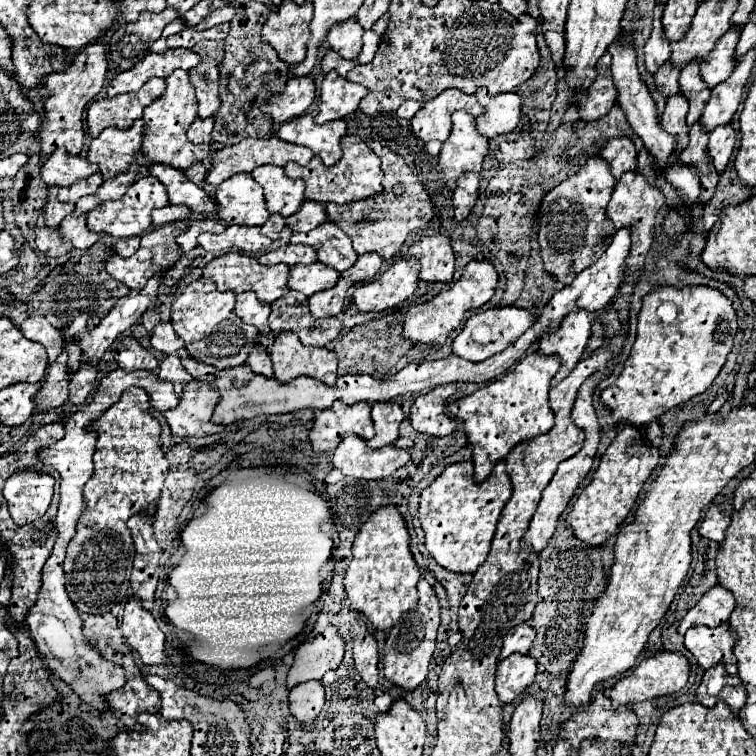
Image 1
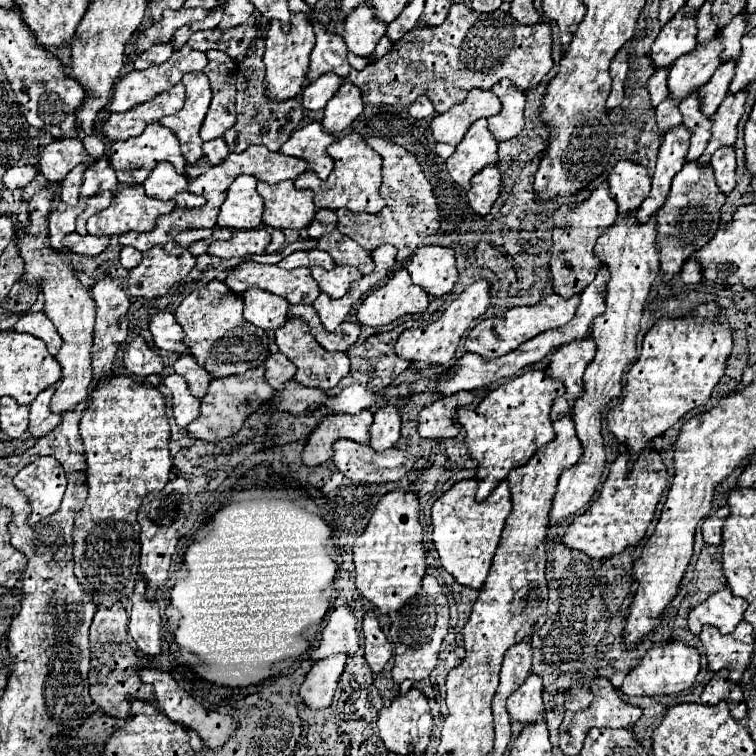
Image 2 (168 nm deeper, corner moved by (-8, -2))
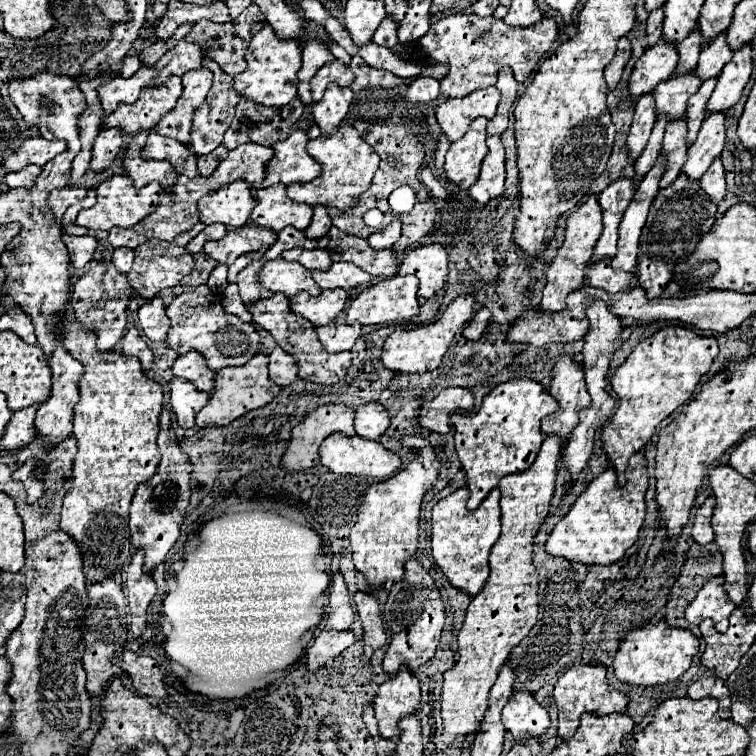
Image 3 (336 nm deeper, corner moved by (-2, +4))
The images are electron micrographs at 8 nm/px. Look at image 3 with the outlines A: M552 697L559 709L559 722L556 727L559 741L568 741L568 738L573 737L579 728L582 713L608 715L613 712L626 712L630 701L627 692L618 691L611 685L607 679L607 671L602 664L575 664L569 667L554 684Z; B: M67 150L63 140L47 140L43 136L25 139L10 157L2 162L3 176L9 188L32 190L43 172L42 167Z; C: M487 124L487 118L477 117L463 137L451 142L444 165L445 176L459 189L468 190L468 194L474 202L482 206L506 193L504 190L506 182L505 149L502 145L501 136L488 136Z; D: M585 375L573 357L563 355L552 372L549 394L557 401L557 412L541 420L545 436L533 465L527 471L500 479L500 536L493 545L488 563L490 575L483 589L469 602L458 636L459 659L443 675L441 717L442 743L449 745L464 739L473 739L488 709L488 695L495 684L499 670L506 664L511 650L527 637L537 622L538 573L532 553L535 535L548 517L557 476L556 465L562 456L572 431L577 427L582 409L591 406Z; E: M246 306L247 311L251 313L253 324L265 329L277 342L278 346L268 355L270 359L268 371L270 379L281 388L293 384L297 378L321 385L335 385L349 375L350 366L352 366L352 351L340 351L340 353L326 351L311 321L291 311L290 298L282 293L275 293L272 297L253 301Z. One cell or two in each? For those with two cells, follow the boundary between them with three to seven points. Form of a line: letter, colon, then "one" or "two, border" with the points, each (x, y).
A: one
B: two, border (41, 167), (29, 164), (19, 171), (3, 173)
C: two, border (488, 136), (485, 139), (488, 151), (482, 158), (479, 174), (476, 181), (467, 189)
D: two, border (545, 436), (554, 435), (560, 441), (560, 449), (562, 451)
E: two, border (278, 346), (294, 358), (298, 377)

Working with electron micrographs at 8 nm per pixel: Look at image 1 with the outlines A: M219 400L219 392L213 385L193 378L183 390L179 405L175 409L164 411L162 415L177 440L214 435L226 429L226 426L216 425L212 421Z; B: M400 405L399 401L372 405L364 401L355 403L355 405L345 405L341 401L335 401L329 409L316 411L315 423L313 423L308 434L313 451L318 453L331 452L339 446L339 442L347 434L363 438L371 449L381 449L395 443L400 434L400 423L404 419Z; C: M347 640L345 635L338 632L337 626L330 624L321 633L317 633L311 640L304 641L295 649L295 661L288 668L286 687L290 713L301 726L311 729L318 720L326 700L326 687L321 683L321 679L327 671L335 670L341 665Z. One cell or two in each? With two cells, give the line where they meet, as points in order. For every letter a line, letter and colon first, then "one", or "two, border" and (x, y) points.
A: one
B: two, border (371, 405), (370, 419), (375, 432), (366, 441)
C: two, border (320, 680), (305, 680), (288, 690)

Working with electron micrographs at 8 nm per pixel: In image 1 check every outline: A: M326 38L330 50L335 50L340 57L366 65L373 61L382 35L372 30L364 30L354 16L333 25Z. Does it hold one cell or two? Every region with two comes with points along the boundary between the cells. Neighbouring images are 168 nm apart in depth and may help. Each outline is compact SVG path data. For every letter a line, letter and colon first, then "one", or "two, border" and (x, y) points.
A: two, border (364, 30), (361, 37), (360, 50), (354, 59)

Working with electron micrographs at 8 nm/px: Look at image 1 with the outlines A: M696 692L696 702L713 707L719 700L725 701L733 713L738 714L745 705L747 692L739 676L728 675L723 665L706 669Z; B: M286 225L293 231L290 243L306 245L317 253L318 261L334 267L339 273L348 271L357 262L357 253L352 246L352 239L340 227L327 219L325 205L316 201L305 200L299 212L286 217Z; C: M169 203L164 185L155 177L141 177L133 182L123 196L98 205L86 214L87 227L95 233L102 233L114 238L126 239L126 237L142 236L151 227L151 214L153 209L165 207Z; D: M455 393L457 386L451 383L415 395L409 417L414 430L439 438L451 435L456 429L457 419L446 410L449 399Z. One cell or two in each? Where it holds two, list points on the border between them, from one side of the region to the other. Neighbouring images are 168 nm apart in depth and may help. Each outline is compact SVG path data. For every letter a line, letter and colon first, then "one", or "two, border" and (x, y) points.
A: one
B: two, border (328, 220), (310, 230), (293, 232)
C: one
D: one

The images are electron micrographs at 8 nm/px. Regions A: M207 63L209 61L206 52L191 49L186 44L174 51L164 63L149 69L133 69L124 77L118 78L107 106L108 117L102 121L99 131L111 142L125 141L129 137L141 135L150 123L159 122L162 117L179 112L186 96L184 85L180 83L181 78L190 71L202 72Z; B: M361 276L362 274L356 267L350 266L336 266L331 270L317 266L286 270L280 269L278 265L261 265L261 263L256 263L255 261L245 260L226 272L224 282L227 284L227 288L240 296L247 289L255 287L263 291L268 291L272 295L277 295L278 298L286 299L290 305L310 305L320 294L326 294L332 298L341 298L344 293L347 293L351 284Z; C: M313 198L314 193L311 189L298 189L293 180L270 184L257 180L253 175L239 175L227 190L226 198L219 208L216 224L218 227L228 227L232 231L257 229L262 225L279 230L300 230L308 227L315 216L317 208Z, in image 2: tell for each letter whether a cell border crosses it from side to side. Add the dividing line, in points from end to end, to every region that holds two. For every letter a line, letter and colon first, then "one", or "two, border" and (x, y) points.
A: two, border (179, 82), (123, 112), (109, 111)
B: two, border (310, 268), (310, 277), (322, 293)
C: two, border (258, 180), (255, 187), (264, 203), (264, 211), (262, 213), (263, 224)

